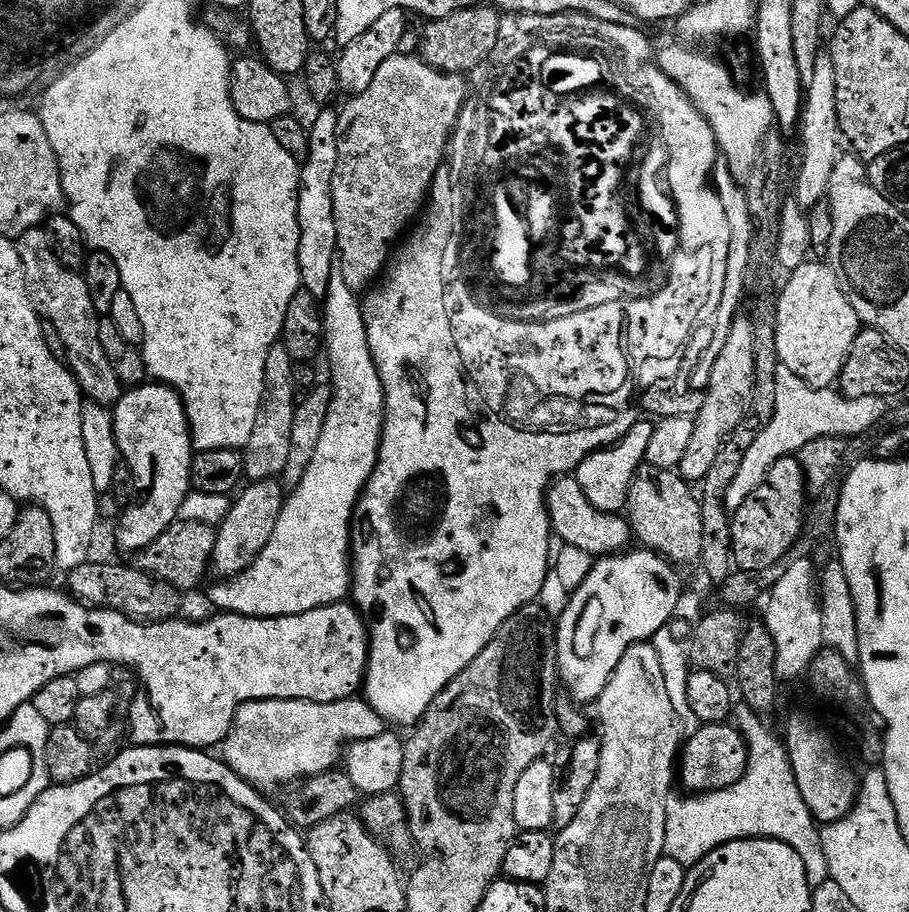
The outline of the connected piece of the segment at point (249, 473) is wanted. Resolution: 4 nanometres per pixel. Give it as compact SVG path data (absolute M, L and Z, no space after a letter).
M277 342L266 356L264 400L260 403L252 437L244 452L244 475L249 481L274 480L280 478L286 470L298 405L296 370L298 370L297 365L293 363L284 343Z

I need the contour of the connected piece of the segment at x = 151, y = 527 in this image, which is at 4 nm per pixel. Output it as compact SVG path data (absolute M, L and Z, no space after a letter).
M145 382L129 387L114 405L113 428L119 455L132 469L156 468L148 493L138 502L123 509L124 517L116 528L120 544L129 554L135 554L176 523L180 507L192 488L192 458L194 441L184 399L169 384Z

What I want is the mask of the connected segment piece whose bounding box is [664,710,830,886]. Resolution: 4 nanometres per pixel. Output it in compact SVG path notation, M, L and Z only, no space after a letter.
M745 711L745 716L738 721L738 727L744 734L745 740L748 742L748 769L746 774L741 778L734 786L730 786L726 790L721 792L709 792L707 794L697 795L695 798L684 798L688 800L676 800L677 798L669 799L668 809L666 810L666 842L664 843L665 853L670 857L674 858L674 862L685 866L691 866L697 864L702 858L706 858L712 852L715 852L718 848L723 848L729 844L735 844L737 842L743 842L749 838L767 838L770 840L780 840L783 844L790 845L794 851L798 854L798 858L802 858L802 862L806 866L806 878L809 884L813 886L819 886L830 879L828 875L828 863L826 862L826 854L822 850L822 838L820 837L820 828L816 823L816 819L810 814L810 810L806 806L806 802L802 802L802 794L798 790L798 782L794 778L794 770L792 769L792 763L788 757L788 749L786 747L785 741L780 740L767 728L765 717L760 716L754 711Z

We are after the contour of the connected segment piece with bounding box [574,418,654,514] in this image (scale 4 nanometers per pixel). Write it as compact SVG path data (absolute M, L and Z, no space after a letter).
M637 419L633 428L627 429L625 440L617 442L613 448L601 447L598 452L591 452L580 462L574 473L578 486L582 486L582 494L590 498L590 506L603 512L620 514L628 507L630 486L636 477L636 471L646 463L646 446L650 446L650 437L654 434L651 419Z

